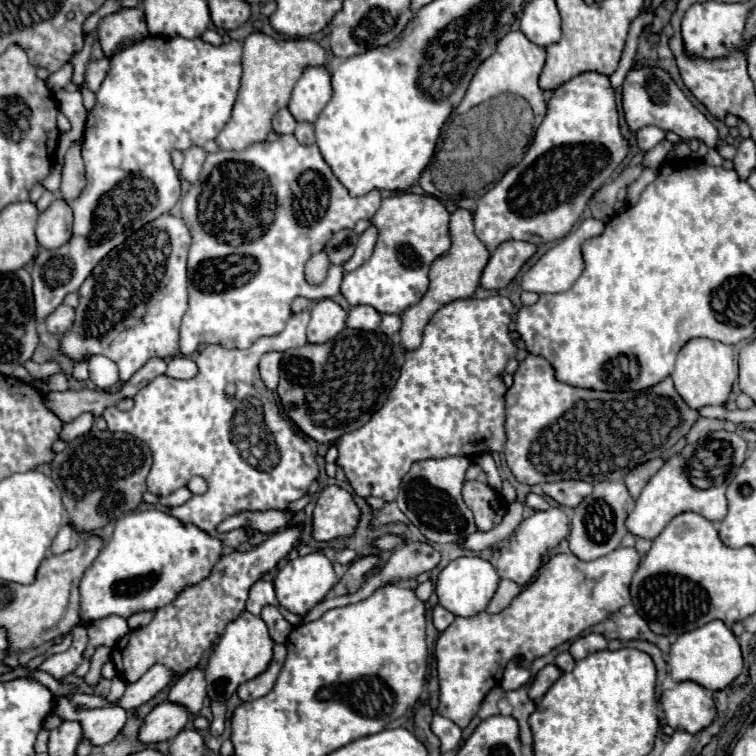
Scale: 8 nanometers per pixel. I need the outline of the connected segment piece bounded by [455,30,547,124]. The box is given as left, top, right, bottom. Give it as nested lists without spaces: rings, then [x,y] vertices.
[[[511,30],[503,40],[499,40],[495,54],[489,56],[481,64],[481,68],[477,68],[477,72],[475,72],[475,76],[473,76],[469,88],[467,88],[465,98],[455,108],[455,112],[467,112],[469,108],[489,100],[489,96],[497,96],[501,92],[513,92],[513,94],[523,96],[525,100],[529,100],[529,104],[531,104],[531,108],[537,116],[537,124],[539,124],[545,116],[545,110],[547,110],[543,90],[539,88],[539,82],[537,82],[539,74],[543,70],[543,64],[545,64],[545,50],[539,48],[537,44],[533,44],[531,40],[527,40],[523,32]]]

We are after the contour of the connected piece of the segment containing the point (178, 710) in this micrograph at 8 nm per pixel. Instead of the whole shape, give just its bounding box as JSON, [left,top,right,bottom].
[139,702,189,744]

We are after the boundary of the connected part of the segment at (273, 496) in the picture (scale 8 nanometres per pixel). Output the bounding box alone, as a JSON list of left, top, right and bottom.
[103,310,319,532]

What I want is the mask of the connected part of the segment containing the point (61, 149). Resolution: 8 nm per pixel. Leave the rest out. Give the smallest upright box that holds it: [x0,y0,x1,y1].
[55,90,87,162]

